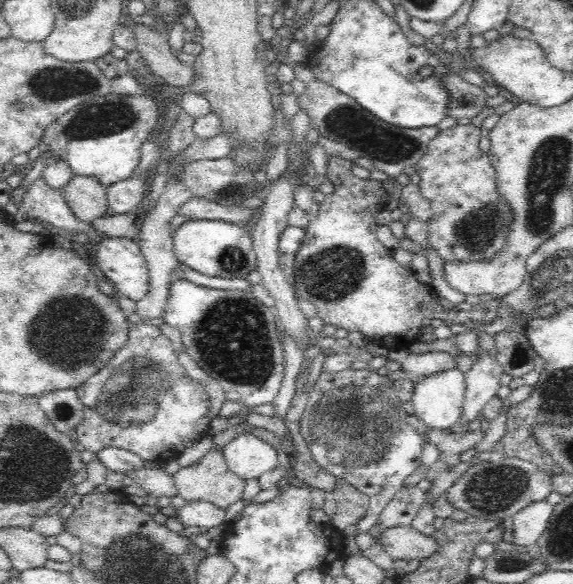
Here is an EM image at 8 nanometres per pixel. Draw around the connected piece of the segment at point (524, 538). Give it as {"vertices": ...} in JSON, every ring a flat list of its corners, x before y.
{"vertices":[[543,500,532,503,517,512,512,517,514,543,529,549,539,541,541,534,547,528,553,510,554,505]]}

